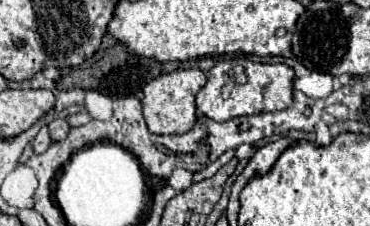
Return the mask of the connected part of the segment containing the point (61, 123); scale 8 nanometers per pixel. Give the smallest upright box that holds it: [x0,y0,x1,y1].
[49,119,69,141]

